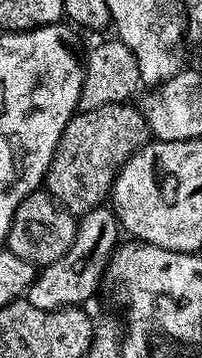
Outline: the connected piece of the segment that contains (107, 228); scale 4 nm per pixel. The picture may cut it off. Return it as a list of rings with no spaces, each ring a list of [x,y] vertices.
[[[101,206],[83,213],[76,225],[76,237],[70,250],[66,250],[66,254],[62,254],[58,262],[45,264],[37,271],[26,293],[28,304],[47,312],[87,305],[87,300],[95,294],[96,287],[105,279],[108,259],[118,247],[121,239],[119,236],[122,236],[122,229],[111,207]]]

